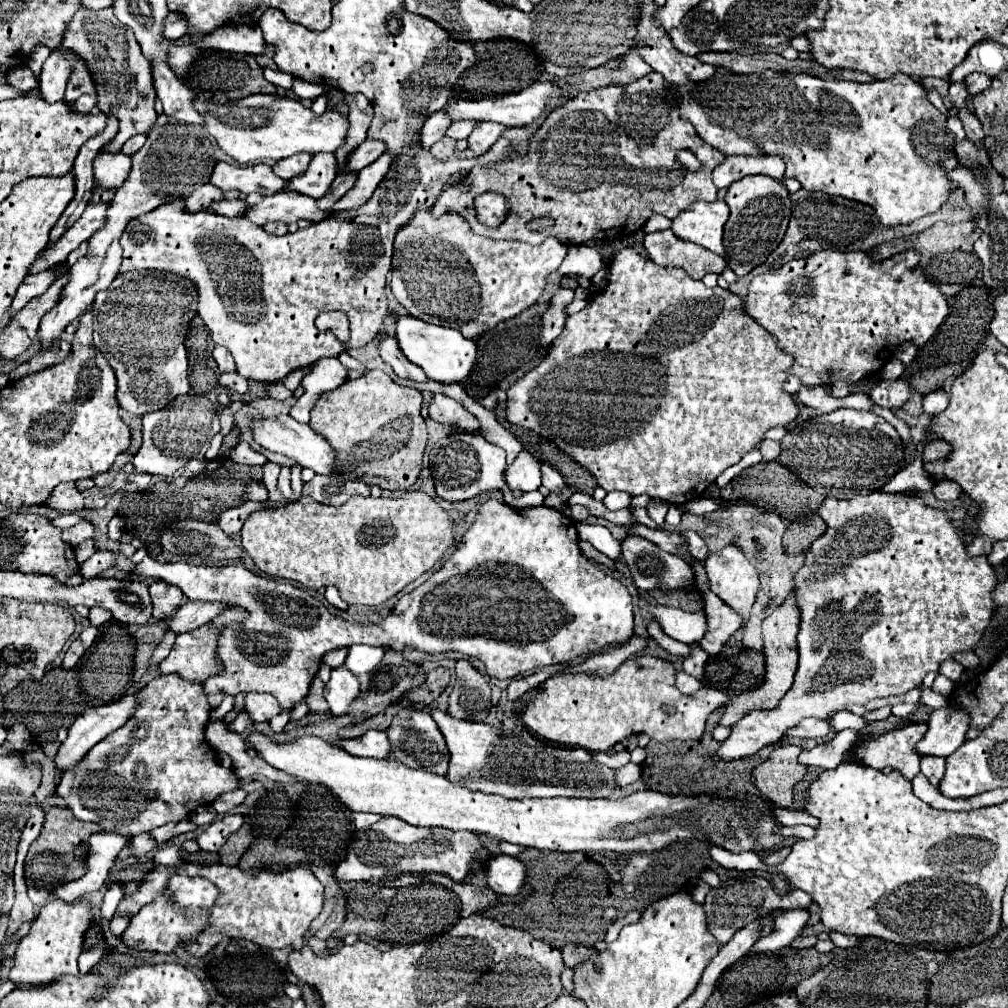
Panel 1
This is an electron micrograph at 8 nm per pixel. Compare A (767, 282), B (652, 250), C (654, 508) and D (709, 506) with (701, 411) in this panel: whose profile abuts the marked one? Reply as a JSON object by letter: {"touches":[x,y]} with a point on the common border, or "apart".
{"A":{"touches":[768,332]},"B":{"touches":[672,266]},"C":{"touches":[660,499]},"D":{"touches":[693,498]}}

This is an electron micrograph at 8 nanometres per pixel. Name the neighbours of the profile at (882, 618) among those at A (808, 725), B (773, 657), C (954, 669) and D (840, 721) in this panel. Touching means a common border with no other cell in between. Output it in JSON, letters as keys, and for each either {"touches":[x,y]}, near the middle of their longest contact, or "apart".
{"A":{"touches":[800,721]},"B":{"touches":[796,669]},"C":{"touches":[942,661]},"D":{"touches":[835,712]}}

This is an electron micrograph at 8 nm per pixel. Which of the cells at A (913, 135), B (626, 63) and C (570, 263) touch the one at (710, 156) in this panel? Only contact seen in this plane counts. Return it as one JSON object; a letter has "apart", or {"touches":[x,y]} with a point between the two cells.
{"A":{"touches":[694,126]},"B":{"touches":[633,80]},"C":{"touches":[581,244]}}

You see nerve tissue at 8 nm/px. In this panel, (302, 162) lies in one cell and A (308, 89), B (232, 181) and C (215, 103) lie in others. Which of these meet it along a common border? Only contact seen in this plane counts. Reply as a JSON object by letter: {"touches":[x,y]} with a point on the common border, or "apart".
{"A":"apart","B":{"touches":[278,175]},"C":{"touches":[295,154]}}

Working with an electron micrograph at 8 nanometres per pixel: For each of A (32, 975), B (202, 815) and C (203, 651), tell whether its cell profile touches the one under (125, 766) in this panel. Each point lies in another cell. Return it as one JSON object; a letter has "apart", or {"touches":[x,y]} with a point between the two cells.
{"A":{"touches":[67,901]},"B":{"touches":[199,806]},"C":{"touches":[181,678]}}

